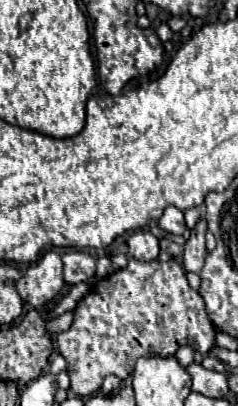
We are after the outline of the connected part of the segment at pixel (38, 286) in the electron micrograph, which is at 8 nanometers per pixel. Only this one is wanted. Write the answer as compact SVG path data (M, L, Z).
M47 252L37 264L27 268L27 274L17 282L17 292L25 304L41 308L61 292L63 284L61 256L57 252Z

